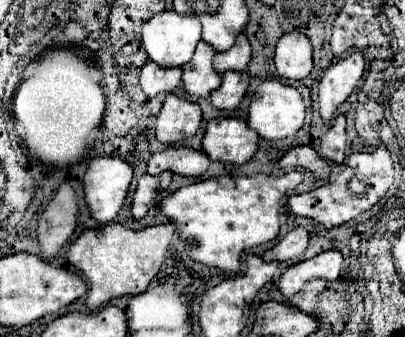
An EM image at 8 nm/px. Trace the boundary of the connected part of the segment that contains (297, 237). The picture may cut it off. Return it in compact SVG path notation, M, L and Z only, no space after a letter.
M293 228L283 240L279 240L273 248L265 250L263 254L263 260L265 262L271 262L271 260L293 260L293 258L299 258L305 248L307 248L307 240L309 240L309 234L305 228Z

